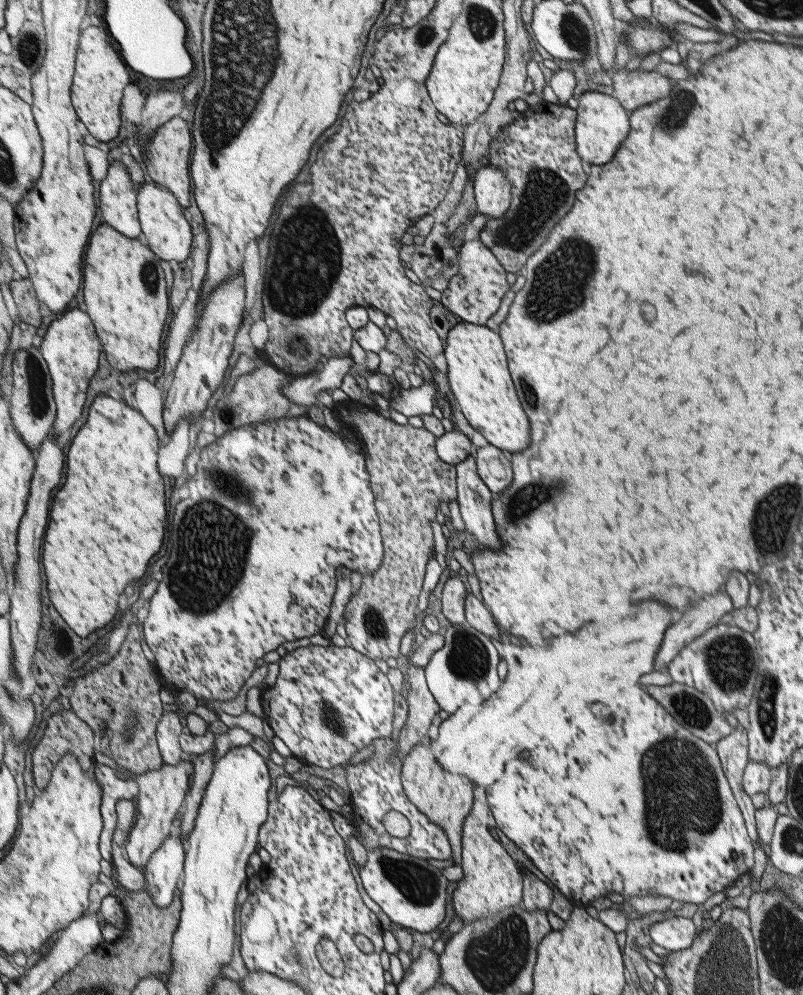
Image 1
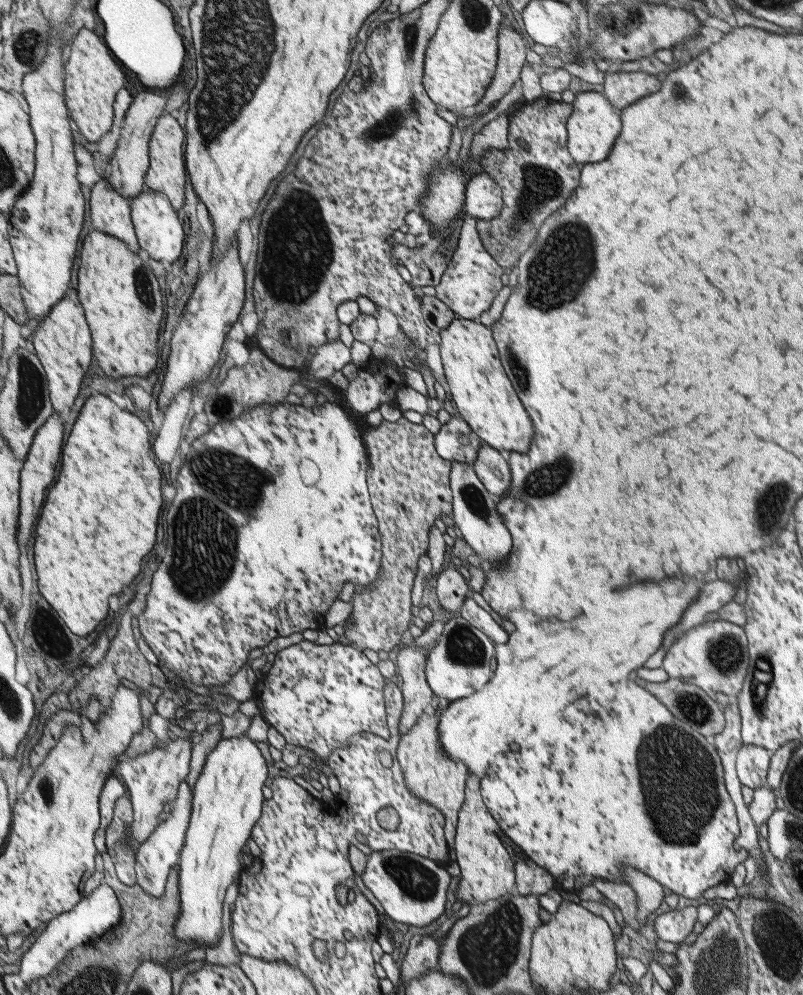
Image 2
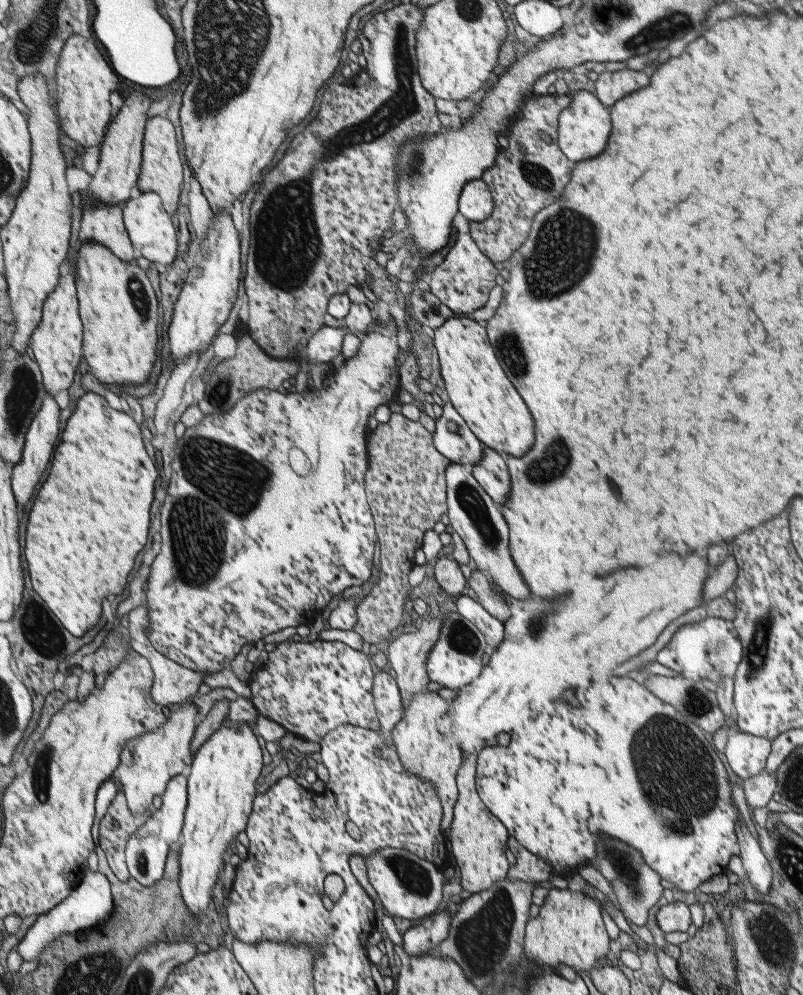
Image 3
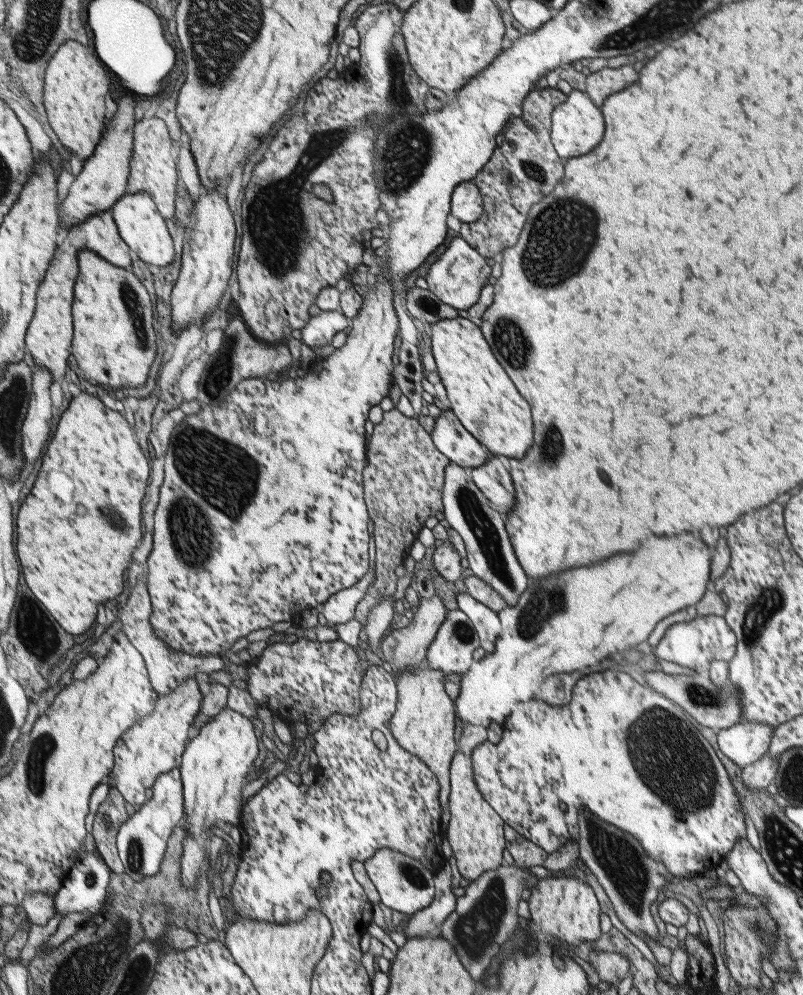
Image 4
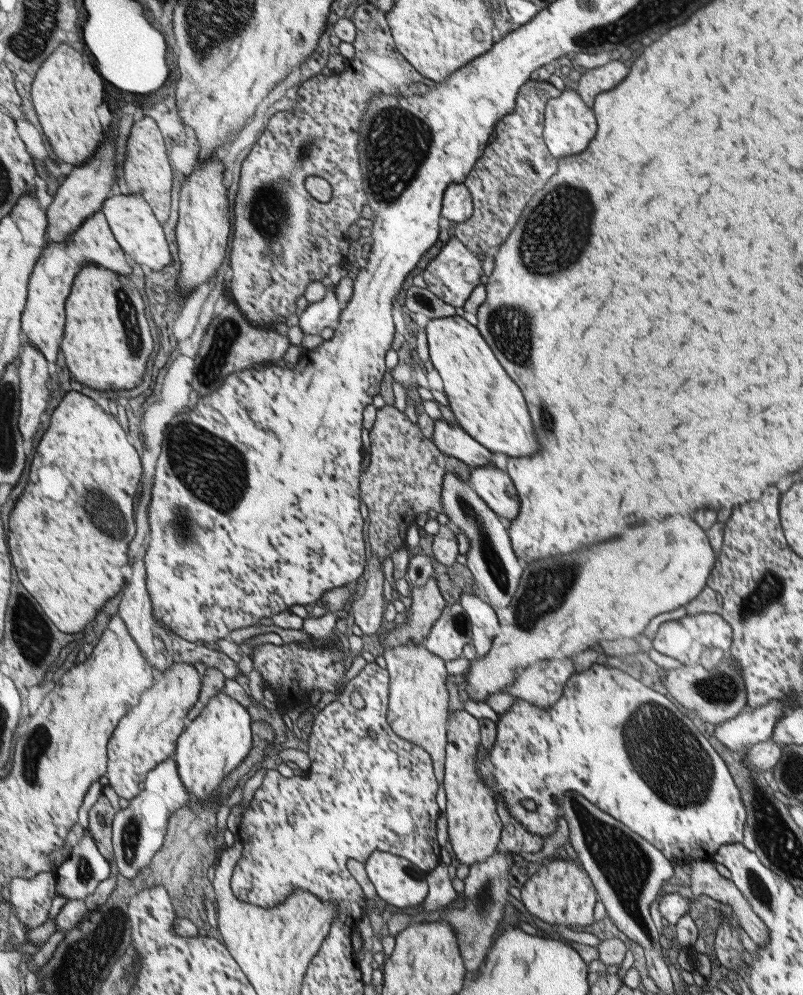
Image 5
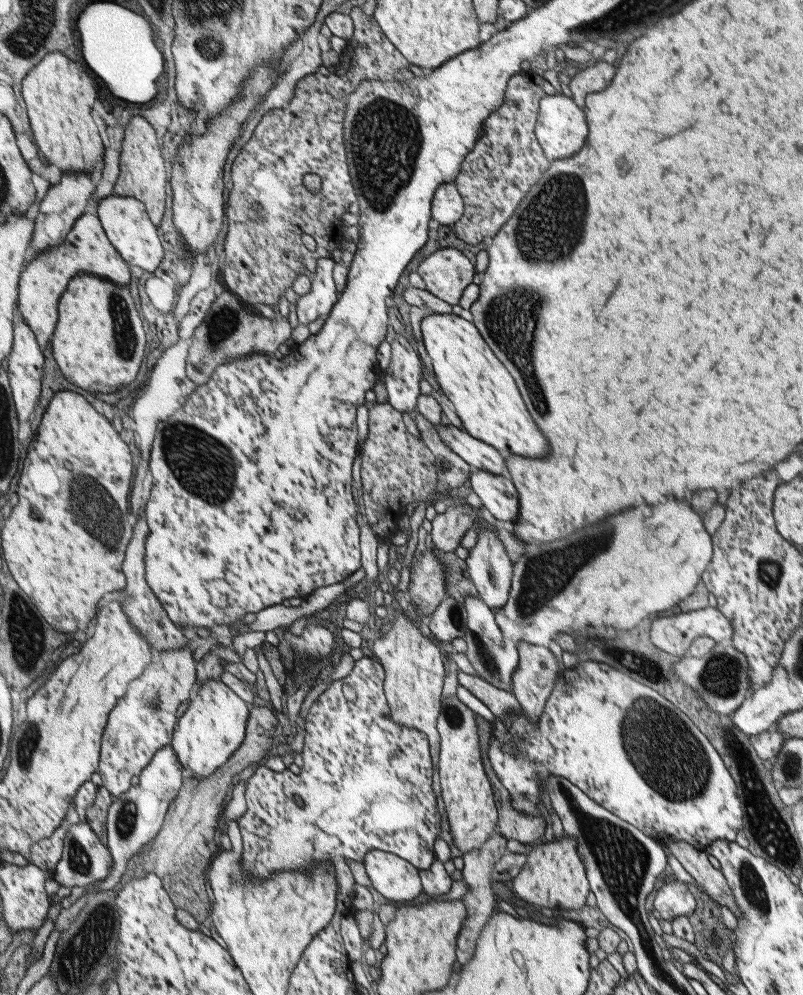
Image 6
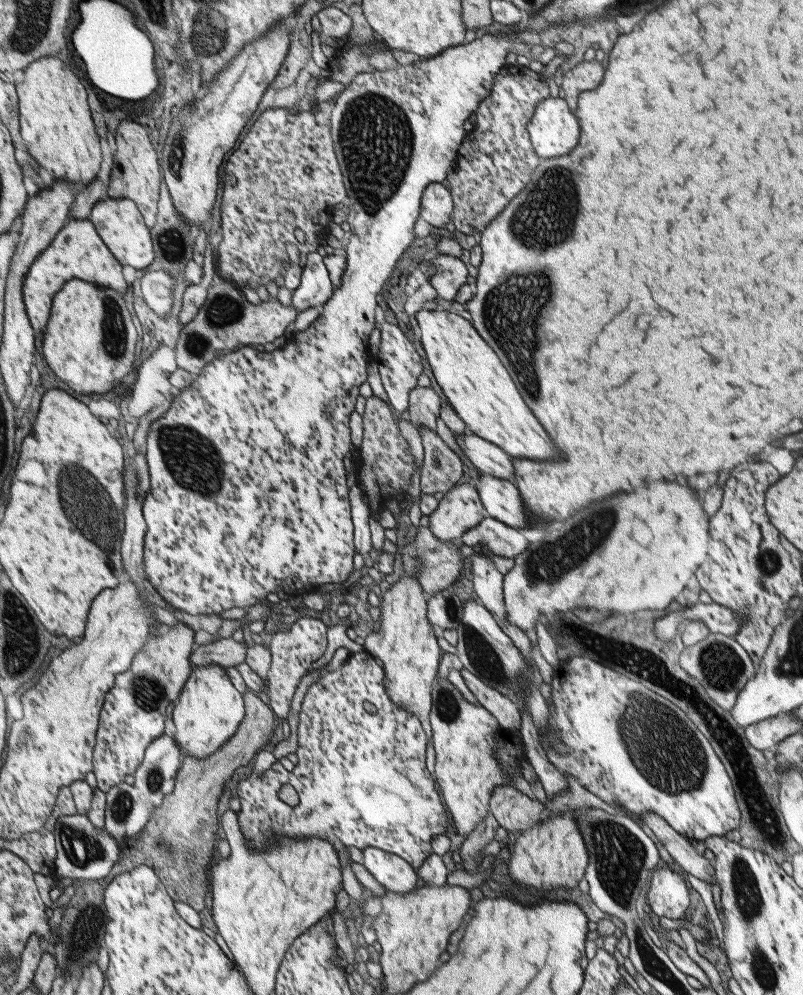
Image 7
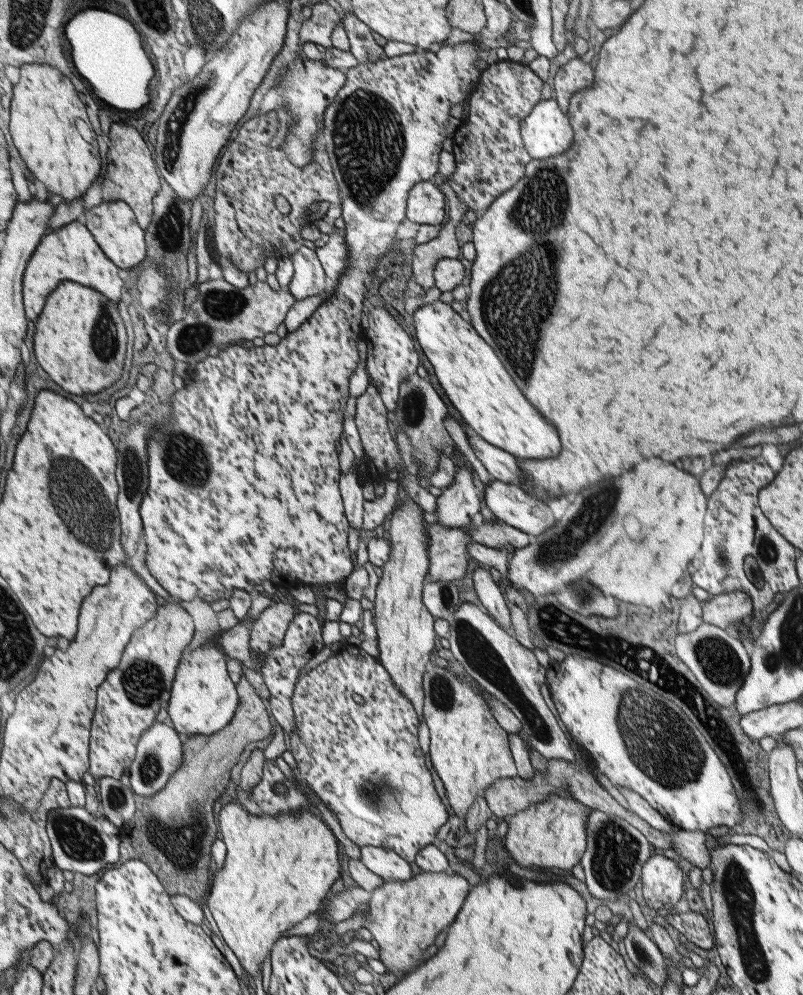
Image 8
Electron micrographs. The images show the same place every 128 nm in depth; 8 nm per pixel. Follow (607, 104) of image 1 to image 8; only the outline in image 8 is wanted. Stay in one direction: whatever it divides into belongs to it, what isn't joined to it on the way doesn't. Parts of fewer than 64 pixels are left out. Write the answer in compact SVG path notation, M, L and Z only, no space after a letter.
M556 100L537 103L521 126L524 148L532 160L549 159L569 148L573 132Z

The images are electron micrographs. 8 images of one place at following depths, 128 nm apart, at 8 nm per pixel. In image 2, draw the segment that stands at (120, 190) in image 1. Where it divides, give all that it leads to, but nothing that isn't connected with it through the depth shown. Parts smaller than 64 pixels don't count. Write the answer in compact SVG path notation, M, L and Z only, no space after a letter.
M107 178L101 179L88 193L92 204L89 229L116 236L136 252L140 242L132 219L133 198L117 192Z

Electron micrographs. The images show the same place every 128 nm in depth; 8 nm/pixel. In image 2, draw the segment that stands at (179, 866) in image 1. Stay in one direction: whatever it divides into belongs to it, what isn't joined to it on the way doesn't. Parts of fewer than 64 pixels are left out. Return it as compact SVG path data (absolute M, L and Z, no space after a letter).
M187 781L181 783L180 794L173 802L175 809L167 811L167 814L162 818L162 823L152 834L152 838L146 840L139 847L134 847L139 886L142 886L145 892L153 896L164 896L169 875L174 866L180 864L180 852L187 843L186 834L190 827L193 799L194 789L189 786Z

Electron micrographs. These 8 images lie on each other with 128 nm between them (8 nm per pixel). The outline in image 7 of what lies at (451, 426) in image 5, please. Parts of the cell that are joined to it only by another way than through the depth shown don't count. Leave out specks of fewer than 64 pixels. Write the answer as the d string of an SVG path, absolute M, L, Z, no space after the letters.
M453 434L463 456L477 471L513 482L512 458L499 447L474 434Z

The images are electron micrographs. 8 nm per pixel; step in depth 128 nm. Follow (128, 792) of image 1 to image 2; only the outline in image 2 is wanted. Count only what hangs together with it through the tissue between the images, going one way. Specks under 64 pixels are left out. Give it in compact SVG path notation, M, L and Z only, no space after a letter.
M118 774L109 776L106 780L104 791L101 793L100 813L102 823L100 830L96 832L96 845L103 853L108 852L107 829L115 816L116 802L119 798L128 796L128 788Z

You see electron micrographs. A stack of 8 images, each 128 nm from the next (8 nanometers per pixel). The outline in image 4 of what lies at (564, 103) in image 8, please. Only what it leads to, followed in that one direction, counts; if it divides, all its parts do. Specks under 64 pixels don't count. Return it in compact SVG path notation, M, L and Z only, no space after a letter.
M623 65L617 69L601 68L593 73L586 73L584 92L598 106L604 103L610 94L623 90L638 79L638 72L632 66Z

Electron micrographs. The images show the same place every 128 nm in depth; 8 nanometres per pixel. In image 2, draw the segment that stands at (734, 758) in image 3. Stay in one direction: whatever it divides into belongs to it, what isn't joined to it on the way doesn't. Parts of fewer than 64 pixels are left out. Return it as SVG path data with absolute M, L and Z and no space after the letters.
M742 744L735 756L735 770L739 782L747 788L766 786L766 774L772 752L760 746Z

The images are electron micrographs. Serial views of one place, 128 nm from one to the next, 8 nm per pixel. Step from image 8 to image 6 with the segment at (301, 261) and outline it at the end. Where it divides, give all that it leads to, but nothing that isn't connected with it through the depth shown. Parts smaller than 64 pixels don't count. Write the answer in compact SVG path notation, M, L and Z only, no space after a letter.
M320 258L312 276L312 291L300 297L296 304L297 317L302 324L311 324L317 318L331 314L340 298L334 279L336 263L331 258Z

